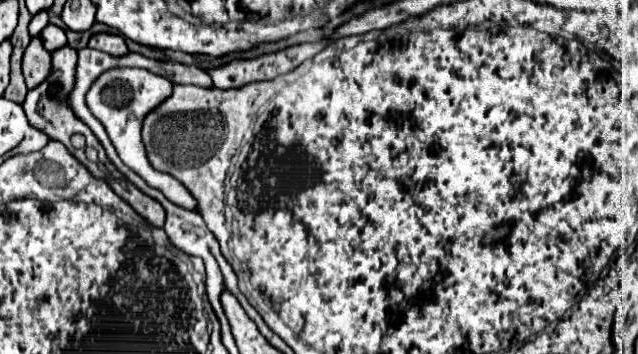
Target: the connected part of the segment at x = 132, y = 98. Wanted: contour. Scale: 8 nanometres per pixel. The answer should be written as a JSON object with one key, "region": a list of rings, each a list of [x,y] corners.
{"region":[[[111,68],[111,70],[107,70],[107,72],[103,72],[101,76],[95,78],[95,82],[91,84],[91,88],[85,96],[85,102],[87,102],[87,108],[91,110],[91,114],[97,120],[101,120],[101,124],[105,126],[119,158],[133,172],[137,172],[149,186],[161,190],[177,206],[195,210],[195,200],[183,188],[183,184],[177,182],[171,174],[159,172],[149,164],[143,142],[141,142],[141,120],[143,120],[145,112],[149,112],[149,108],[155,108],[161,100],[165,100],[165,96],[169,96],[169,92],[171,92],[171,82],[163,76],[157,76],[157,74],[149,72],[149,70],[143,70],[143,68]]]}

